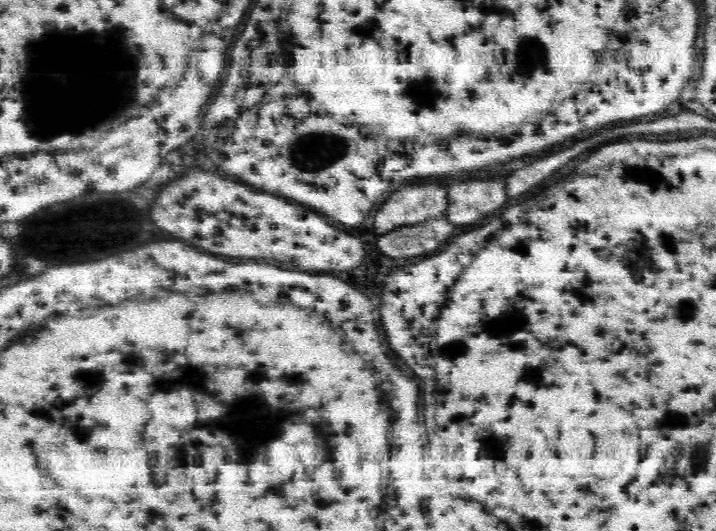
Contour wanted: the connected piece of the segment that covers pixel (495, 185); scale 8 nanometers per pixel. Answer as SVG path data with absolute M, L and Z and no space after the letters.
M504 176L486 180L462 180L448 188L448 210L444 216L456 226L478 222L506 204Z

